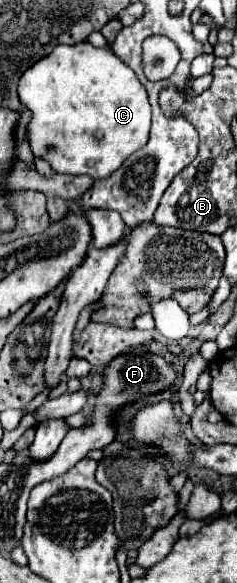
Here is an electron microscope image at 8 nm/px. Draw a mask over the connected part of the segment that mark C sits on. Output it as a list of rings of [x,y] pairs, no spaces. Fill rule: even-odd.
[[[89,41],[75,45],[55,45],[55,49],[31,65],[19,79],[19,101],[33,113],[27,125],[29,147],[35,157],[45,159],[55,173],[109,177],[119,165],[149,139],[151,105],[139,77],[117,59],[109,47],[93,47]]]

